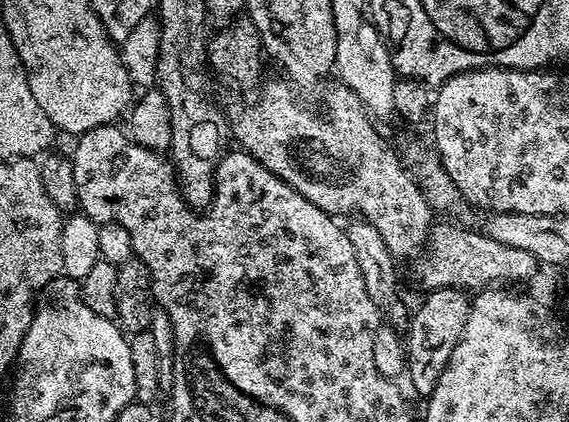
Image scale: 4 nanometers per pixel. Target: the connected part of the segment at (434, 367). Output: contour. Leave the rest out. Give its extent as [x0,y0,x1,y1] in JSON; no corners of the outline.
[404,288,471,398]

